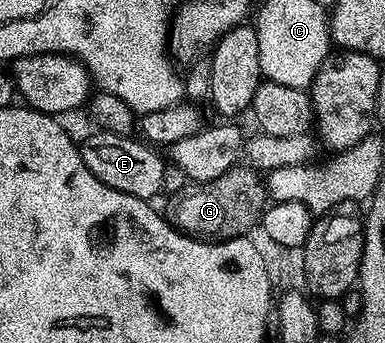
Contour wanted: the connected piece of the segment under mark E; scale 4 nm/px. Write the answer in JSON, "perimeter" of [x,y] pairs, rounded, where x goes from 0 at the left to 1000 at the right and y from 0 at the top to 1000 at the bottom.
{"perimeter":[[[255,379],[247,397],[229,399],[218,414],[210,411],[208,429],[229,496],[239,496],[239,507],[249,507],[249,519],[260,519],[270,542],[291,542],[291,554],[343,566],[366,583],[397,586],[400,569],[431,536],[434,469],[423,458],[421,469],[408,455],[413,446],[366,405]]]}

